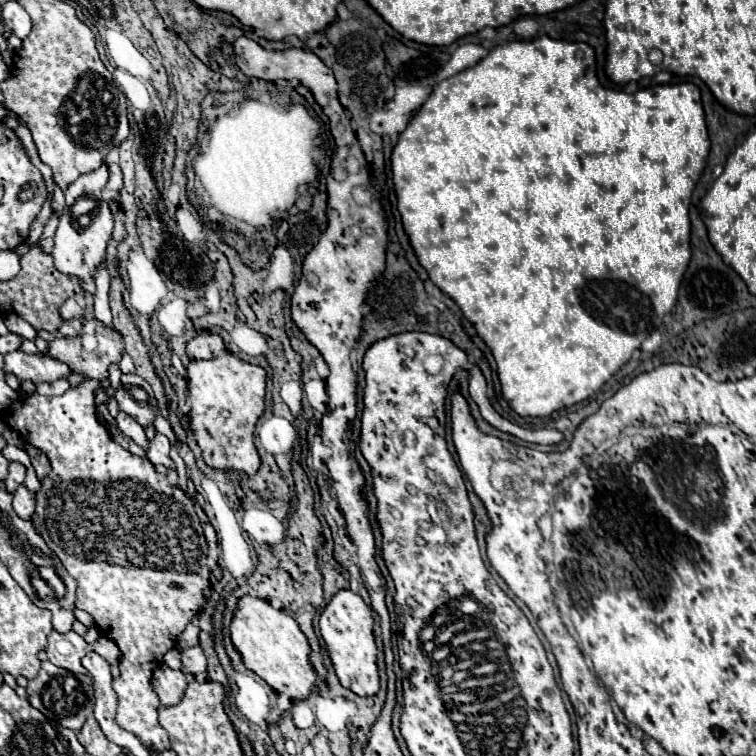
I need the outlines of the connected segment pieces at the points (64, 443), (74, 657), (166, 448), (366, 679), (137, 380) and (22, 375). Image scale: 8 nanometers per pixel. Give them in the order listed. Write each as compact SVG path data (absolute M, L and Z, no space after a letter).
M86 380L62 396L22 396L6 408L6 424L48 456L52 472L36 492L32 524L48 548L60 558L66 572L78 582L76 608L88 612L100 634L114 640L120 648L120 678L114 680L118 694L116 722L136 734L144 746L154 746L162 752L170 748L170 740L158 724L160 700L152 690L150 678L152 670L162 664L162 656L176 646L176 638L204 604L204 588L210 586L210 570L206 566L208 544L192 498L180 488L170 486L166 476L158 474L148 460L124 450L112 440L108 428L96 414L94 396L102 386L108 388L108 380Z
M52 632L48 636L48 650L46 650L48 660L60 668L66 668L72 674L88 674L80 664L80 658L84 658L84 654L88 652L90 644L76 632L68 634Z
M156 434L156 438L150 440L148 458L152 464L164 464L168 470L176 468L174 460L170 458L170 440L164 434Z
M340 590L324 608L320 616L320 632L326 642L336 676L344 688L350 688L358 696L374 696L380 690L380 676L376 666L376 642L374 642L374 618L372 608L352 590Z
M124 374L122 382L116 390L116 400L120 410L130 414L140 426L150 426L158 414L158 400L154 406L154 392L150 384L138 374Z
M22 350L4 356L4 372L16 374L20 380L34 380L34 382L54 382L58 378L68 378L72 370L68 364L48 358L48 354L26 354Z

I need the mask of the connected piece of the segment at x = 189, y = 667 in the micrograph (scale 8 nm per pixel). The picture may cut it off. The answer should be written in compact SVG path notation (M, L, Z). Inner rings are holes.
M192 646L192 648L182 650L182 664L184 664L186 674L198 676L198 674L206 672L208 660L206 660L206 654L204 654L202 646Z

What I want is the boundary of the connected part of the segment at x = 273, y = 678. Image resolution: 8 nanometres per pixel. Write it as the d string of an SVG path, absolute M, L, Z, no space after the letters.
M244 596L238 600L238 612L232 620L230 626L230 636L232 642L236 646L236 650L242 654L242 660L246 664L246 668L250 668L252 672L256 672L262 680L266 680L278 694L284 694L288 698L298 698L298 700L306 700L316 684L316 670L312 668L308 656L310 656L310 644L308 638L304 636L304 632L300 630L298 622L288 616L282 610L272 608L268 602L260 600L260 598L252 598L252 596Z

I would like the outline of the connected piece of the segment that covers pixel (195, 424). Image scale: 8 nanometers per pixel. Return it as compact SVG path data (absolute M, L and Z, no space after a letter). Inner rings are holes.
M222 352L214 360L192 360L188 366L188 392L190 426L206 464L256 474L260 454L254 446L254 426L266 406L266 370L236 358L232 352ZM224 412L230 412L230 416L226 418Z

